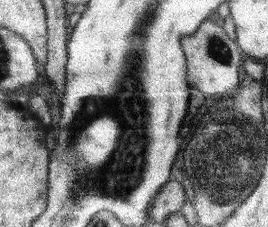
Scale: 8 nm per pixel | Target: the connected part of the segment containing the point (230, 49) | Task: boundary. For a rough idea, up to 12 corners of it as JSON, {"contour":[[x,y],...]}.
{"contour":[[205,20],[182,38],[191,86],[213,98],[243,79],[236,39]]}

